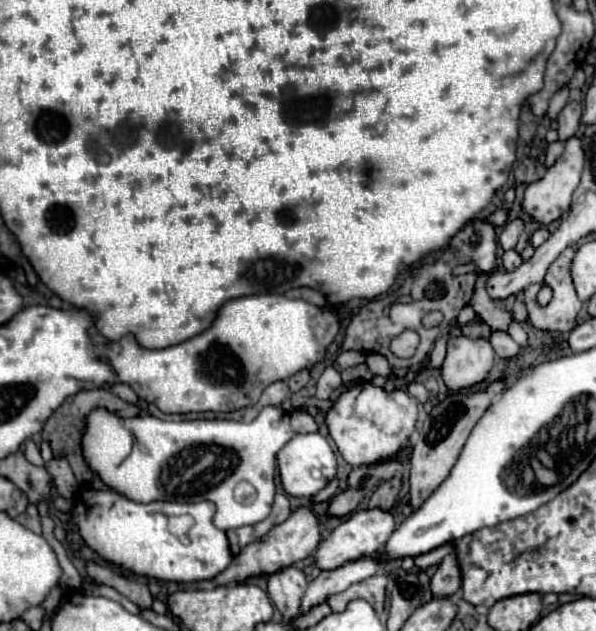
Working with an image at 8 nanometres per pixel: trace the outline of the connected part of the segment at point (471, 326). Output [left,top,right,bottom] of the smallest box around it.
[461,321,491,339]

